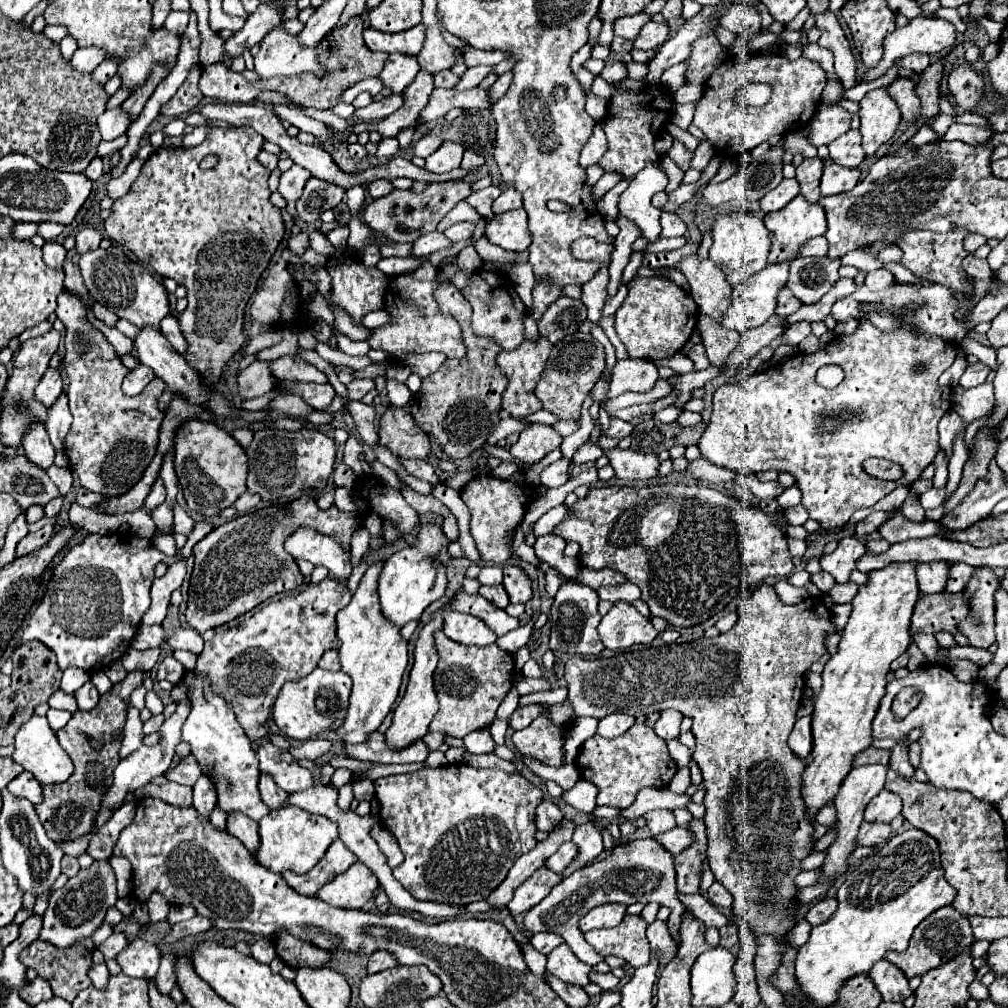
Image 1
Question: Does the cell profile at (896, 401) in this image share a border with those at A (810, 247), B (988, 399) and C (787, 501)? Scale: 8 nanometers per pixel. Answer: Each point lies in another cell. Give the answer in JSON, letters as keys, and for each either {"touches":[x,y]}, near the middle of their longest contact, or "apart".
{"A":"apart","B":{"touches":[950,397]},"C":{"touches":[800,491]}}

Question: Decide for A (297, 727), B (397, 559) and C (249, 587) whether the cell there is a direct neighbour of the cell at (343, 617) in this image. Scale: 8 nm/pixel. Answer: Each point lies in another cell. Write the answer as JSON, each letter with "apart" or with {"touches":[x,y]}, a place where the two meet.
{"A":{"touches":[350,690]},"B":{"touches":[379,603]},"C":"apart"}

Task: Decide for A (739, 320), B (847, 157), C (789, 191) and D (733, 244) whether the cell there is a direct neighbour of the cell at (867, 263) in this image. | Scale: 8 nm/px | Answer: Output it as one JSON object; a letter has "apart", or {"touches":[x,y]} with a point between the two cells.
{"A":"apart","B":"apart","C":"apart","D":"apart"}

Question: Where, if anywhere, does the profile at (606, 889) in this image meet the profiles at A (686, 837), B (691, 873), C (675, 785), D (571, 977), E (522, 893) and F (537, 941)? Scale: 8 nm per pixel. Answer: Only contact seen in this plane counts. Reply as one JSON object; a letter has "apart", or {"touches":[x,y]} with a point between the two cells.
{"A":{"touches":[663,846]},"B":{"touches":[675,874]},"C":"apart","D":{"touches":[577,955]},"E":{"touches":[546,896]},"F":{"touches":[550,931]}}

